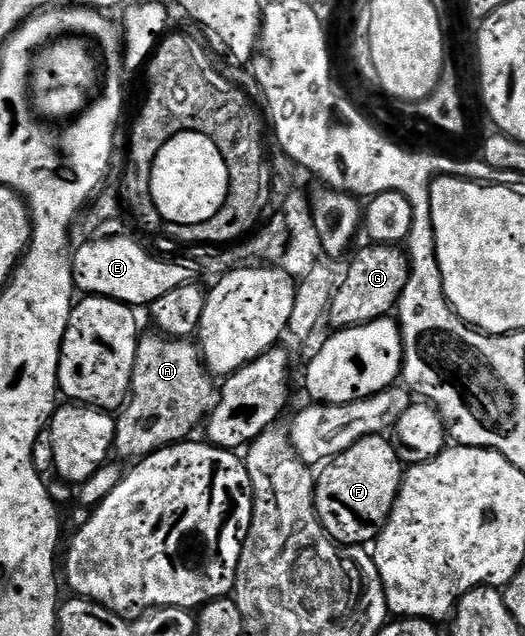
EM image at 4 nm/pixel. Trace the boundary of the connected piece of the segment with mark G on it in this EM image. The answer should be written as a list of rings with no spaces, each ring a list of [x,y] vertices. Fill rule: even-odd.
[[[372,243],[369,248],[363,248],[355,256],[355,261],[347,268],[347,277],[342,277],[341,283],[336,287],[335,296],[331,300],[329,320],[335,323],[336,329],[356,328],[358,324],[368,324],[374,320],[390,317],[396,311],[401,294],[411,273],[409,257],[402,247],[390,244]]]

